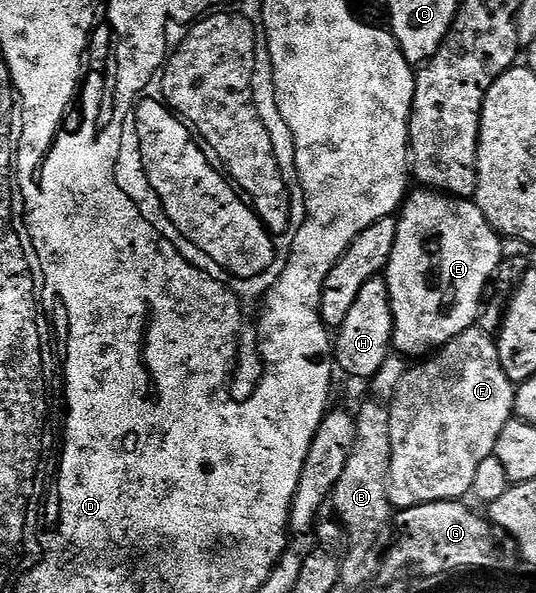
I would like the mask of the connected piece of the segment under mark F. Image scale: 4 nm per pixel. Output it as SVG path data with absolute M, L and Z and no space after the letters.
M476 326L467 329L463 334L459 334L454 340L444 344L432 353L428 358L414 363L414 366L406 367L403 374L403 382L395 390L395 394L388 401L389 417L391 418L391 470L389 471L389 503L394 509L410 508L419 506L427 502L443 502L444 500L464 501L472 493L475 473L479 462L483 458L492 456L495 450L495 442L499 442L499 434L503 431L503 426L507 426L509 420L514 419L513 403L515 402L515 385L512 380L503 374L503 366L499 358L496 339L490 333L485 332Z

